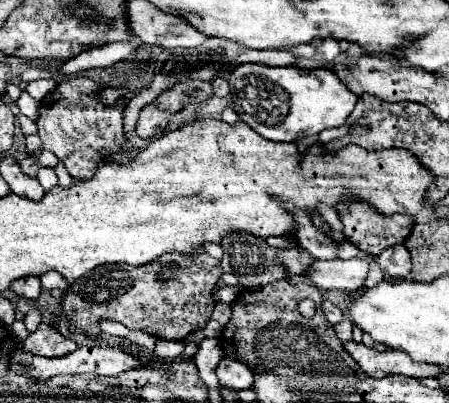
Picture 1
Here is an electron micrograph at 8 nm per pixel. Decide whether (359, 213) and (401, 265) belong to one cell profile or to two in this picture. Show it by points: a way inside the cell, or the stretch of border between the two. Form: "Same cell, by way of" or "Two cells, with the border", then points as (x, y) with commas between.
Two cells, with the border (376, 259), (384, 250), (388, 250), (389, 247), (394, 247), (403, 244)

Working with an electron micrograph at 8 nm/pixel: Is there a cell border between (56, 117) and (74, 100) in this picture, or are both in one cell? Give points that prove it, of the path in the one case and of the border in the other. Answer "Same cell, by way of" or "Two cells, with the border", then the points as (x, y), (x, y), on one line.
Same cell, by way of (58, 107)

